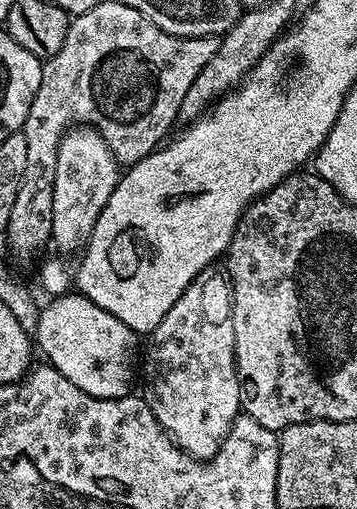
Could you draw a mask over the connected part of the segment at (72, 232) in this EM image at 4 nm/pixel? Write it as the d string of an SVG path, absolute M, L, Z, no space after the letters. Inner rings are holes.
M89 127L66 130L56 155L56 175L52 183L52 231L50 241L62 253L81 250L100 219L100 211L112 199L112 191L118 185L120 166L112 155L108 143Z

